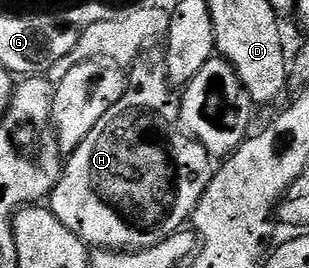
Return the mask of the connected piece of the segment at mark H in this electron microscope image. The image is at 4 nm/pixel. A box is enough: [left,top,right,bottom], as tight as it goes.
[50,64,214,250]

